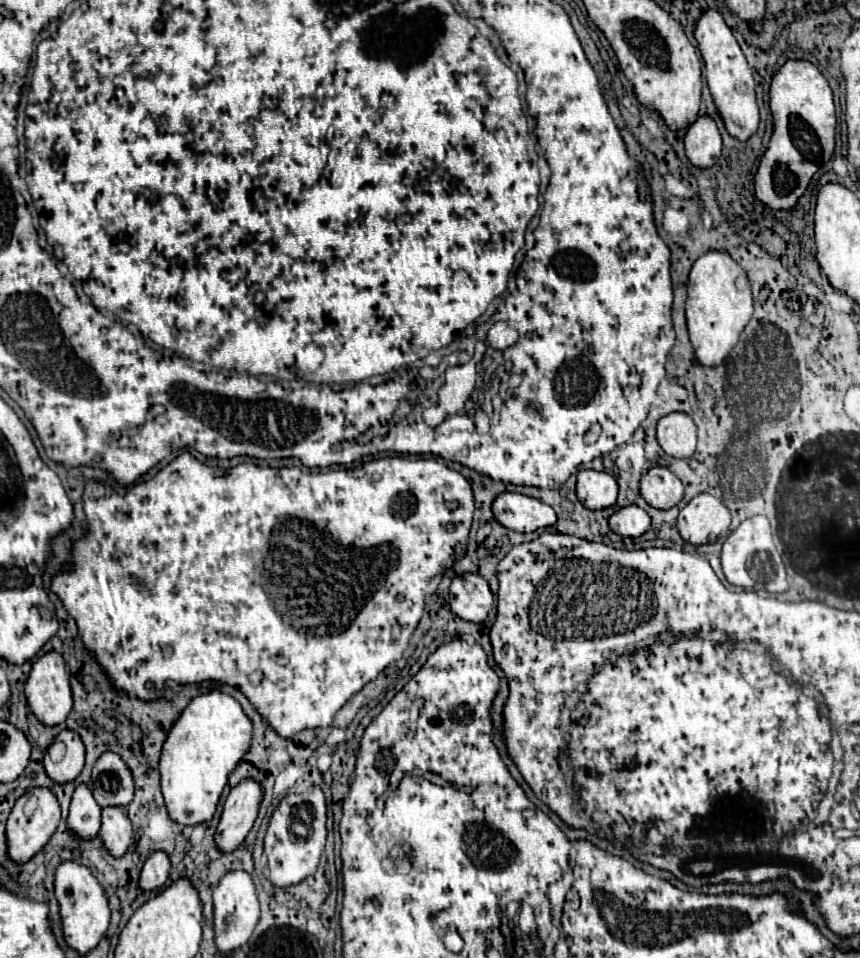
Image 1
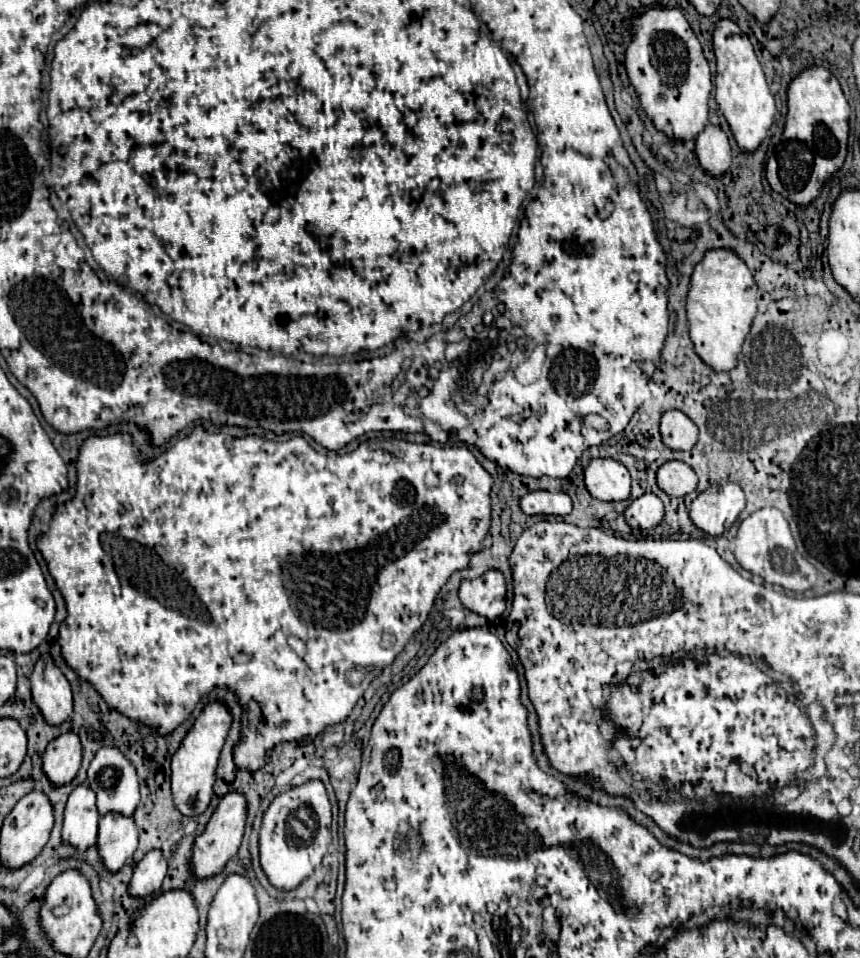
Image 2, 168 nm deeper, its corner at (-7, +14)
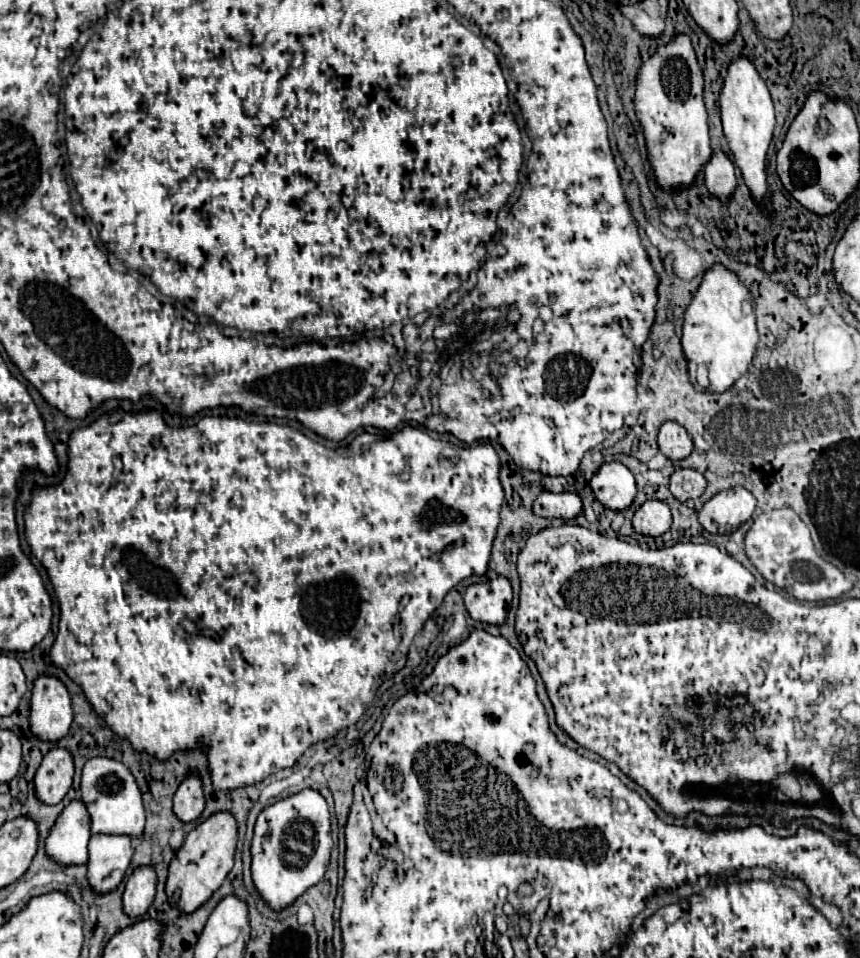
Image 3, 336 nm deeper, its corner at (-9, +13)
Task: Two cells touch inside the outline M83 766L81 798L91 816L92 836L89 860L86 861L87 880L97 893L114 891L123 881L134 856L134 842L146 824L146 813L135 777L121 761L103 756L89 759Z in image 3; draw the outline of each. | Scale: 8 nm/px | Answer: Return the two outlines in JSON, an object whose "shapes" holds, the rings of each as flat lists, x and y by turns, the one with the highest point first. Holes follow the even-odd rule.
{"shapes":[[[103,756,93,757,84,765,80,799,91,816,92,834,124,834,134,839,140,837,146,824,146,813,142,793,129,767,121,761]],[[92,834,89,860,86,861,87,880,97,893,114,891,123,881,134,856,135,839,124,834]]]}

